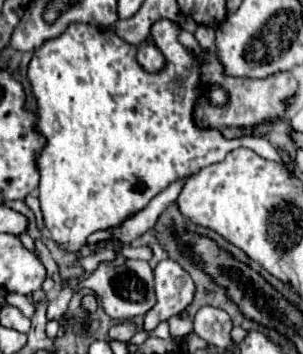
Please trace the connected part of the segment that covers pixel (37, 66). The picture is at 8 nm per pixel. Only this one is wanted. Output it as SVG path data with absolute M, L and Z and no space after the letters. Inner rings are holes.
M164 21L164 45L170 45L170 49L166 51L166 65L158 73L144 71L140 67L140 63L136 61L134 45L128 45L124 39L120 39L110 27L92 27L92 25L84 25L84 23L74 23L64 31L64 35L52 39L52 41L46 41L40 49L36 49L34 59L28 65L28 79L32 85L32 93L38 101L38 109L36 109L38 111L38 129L46 137L46 147L40 151L40 157L38 157L38 167L40 167L38 195L40 195L42 215L44 215L44 227L50 231L52 239L64 251L78 255L80 247L84 247L84 243L88 243L88 235L92 235L96 231L104 231L108 227L120 227L120 223L124 223L124 219L128 219L128 215L136 215L136 211L142 211L150 203L150 199L156 197L160 191L164 191L172 181L176 181L178 177L190 177L190 175L198 173L202 167L222 161L226 157L226 153L230 153L232 149L236 149L240 145L250 147L260 157L266 157L272 161L282 161L280 155L276 153L276 149L263 137L242 137L230 141L230 139L224 139L218 129L198 129L194 125L192 111L194 111L196 99L200 99L200 95L204 93L200 87L200 63L178 41L178 31L180 31L180 27L176 23Z

